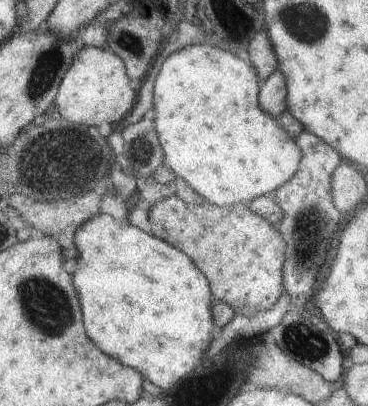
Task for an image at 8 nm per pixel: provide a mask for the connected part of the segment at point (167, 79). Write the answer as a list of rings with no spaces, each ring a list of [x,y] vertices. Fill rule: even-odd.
[[[206,43],[185,47],[167,57],[161,67],[155,83],[155,128],[159,135],[160,145],[163,151],[163,165],[175,173],[177,178],[182,178],[194,191],[205,197],[209,205],[227,208],[234,204],[244,204],[260,196],[271,193],[283,186],[293,175],[300,161],[297,145],[286,135],[283,129],[268,114],[264,113],[256,103],[256,71],[246,65],[244,61],[236,59],[236,55],[228,51],[220,51],[220,48]]]

